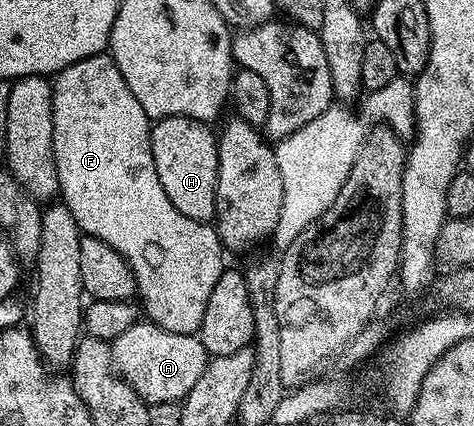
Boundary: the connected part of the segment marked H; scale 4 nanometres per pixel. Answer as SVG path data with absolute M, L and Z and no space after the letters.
M171 116L156 119L149 131L151 156L155 160L155 172L159 172L159 184L163 184L167 200L171 200L171 204L175 204L183 216L191 216L193 223L209 222L217 212L215 188L219 172L218 135L209 130L212 129L206 123L194 118Z

